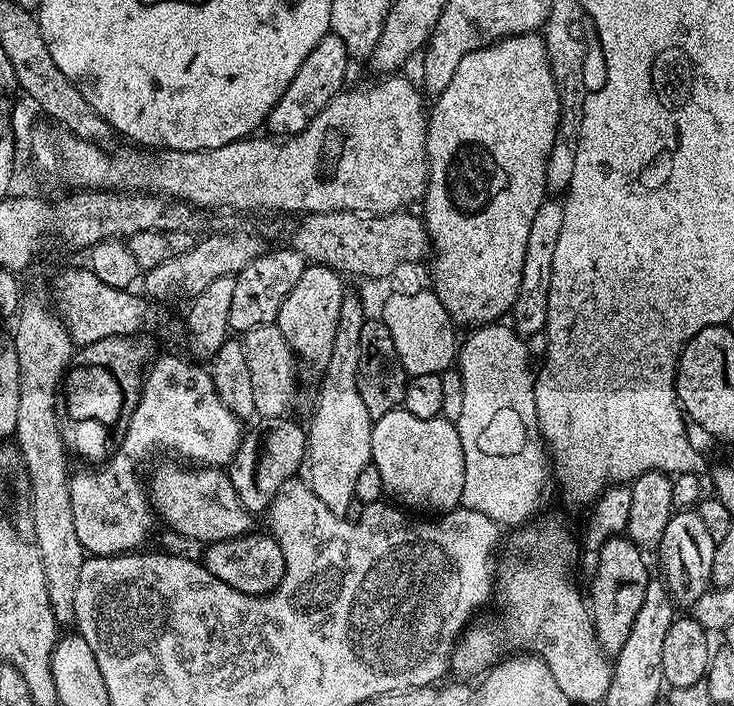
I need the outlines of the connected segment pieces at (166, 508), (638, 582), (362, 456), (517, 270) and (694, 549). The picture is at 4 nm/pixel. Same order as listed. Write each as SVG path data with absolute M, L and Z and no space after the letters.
M172 462L176 464L160 464L156 468L156 473L152 476L152 484L150 480L150 487L148 488L148 499L152 501L152 510L153 513L161 521L164 520L166 523L169 524L170 527L173 528L174 531L177 532L180 536L185 536L188 540L201 540L201 545L207 546L213 544L214 542L220 542L222 540L229 540L230 538L238 538L239 536L247 536L249 533L253 531L252 528L252 520L254 520L253 513L246 511L242 506L242 502L238 498L238 494L234 490L234 486L230 482L230 478L228 477L227 471L221 470L219 468L205 468L203 466L200 467L192 467L192 466L185 466L183 463L180 462Z
M623 535L615 536L608 538L613 540L606 541L600 548L600 557L596 560L596 581L592 584L592 600L590 598L592 625L600 651L604 654L618 653L622 646L626 646L630 626L634 626L634 618L638 618L638 609L642 607L642 598L646 598L646 586L650 579L648 568L644 565L645 553Z
M345 295L342 302L342 310L338 314L338 334L334 334L334 350L330 354L330 362L322 370L324 376L320 380L320 393L316 396L316 409L312 412L312 421L306 424L306 435L308 437L308 451L306 453L306 483L318 499L325 504L326 510L344 517L346 506L350 498L354 498L354 481L358 474L366 470L366 466L372 462L372 425L374 418L366 410L362 398L358 394L356 375L360 365L362 354L362 326L366 319L363 304L359 295Z
M523 32L517 36L505 36L496 44L486 46L482 50L474 50L458 62L458 70L454 70L454 78L450 78L450 86L435 97L436 105L431 105L428 112L428 185L422 201L422 219L424 229L430 241L430 261L432 260L431 291L440 299L446 314L456 326L472 324L483 326L497 323L507 317L518 298L518 290L522 286L522 261L526 258L526 242L530 235L530 226L534 222L534 214L538 214L538 206L546 199L546 162L550 154L550 146L554 146L554 138L560 121L560 95L554 82L552 67L548 61L548 51L544 45L543 35L536 32Z
M676 510L673 511L670 522L666 522L666 530L658 545L661 572L659 575L663 579L664 587L668 589L669 596L677 605L695 606L698 598L702 598L702 594L709 591L716 541L702 523L699 511Z

